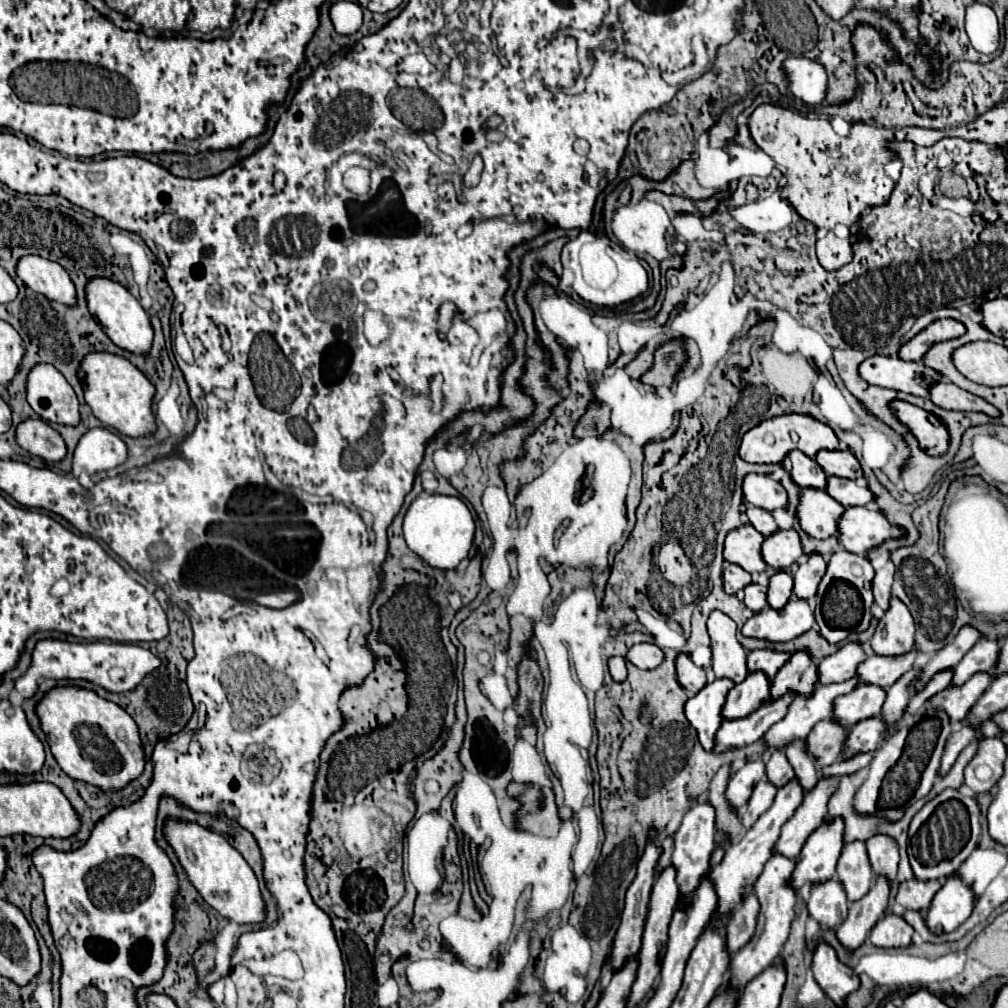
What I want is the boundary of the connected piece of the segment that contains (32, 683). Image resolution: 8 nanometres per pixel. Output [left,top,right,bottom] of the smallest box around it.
[15,639,157,697]

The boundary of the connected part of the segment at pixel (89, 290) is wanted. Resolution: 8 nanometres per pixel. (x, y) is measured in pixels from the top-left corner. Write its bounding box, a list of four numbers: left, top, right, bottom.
[85,277,153,353]

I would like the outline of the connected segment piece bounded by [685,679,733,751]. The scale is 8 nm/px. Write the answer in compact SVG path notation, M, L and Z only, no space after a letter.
M715 679L685 703L685 717L697 729L697 737L707 751L715 747L715 733L723 721L725 695L731 687L731 679Z

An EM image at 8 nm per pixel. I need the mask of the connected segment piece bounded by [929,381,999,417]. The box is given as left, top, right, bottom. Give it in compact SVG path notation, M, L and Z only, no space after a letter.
M933 383L929 387L929 399L939 405L941 409L957 409L957 411L983 411L991 417L997 417L999 411L991 407L987 401L983 401L977 395L971 395L969 391L959 389L953 383Z

